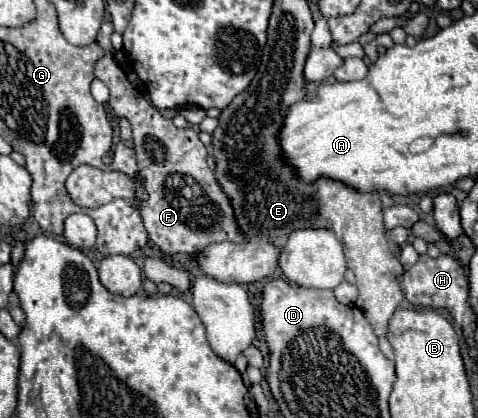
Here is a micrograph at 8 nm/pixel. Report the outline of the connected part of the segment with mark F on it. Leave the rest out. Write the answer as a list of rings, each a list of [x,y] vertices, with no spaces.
[[[104,21],[98,31],[98,43],[104,49],[104,57],[94,65],[94,75],[110,89],[110,107],[118,117],[126,117],[132,125],[134,151],[138,161],[138,175],[142,177],[142,187],[146,199],[140,201],[140,217],[148,231],[148,237],[164,253],[196,253],[210,243],[232,241],[242,243],[248,237],[238,229],[234,221],[234,209],[230,209],[230,199],[222,193],[212,169],[206,163],[208,149],[198,139],[194,127],[178,129],[172,119],[158,113],[156,107],[138,95],[130,85],[124,71],[112,59],[112,23]]]

